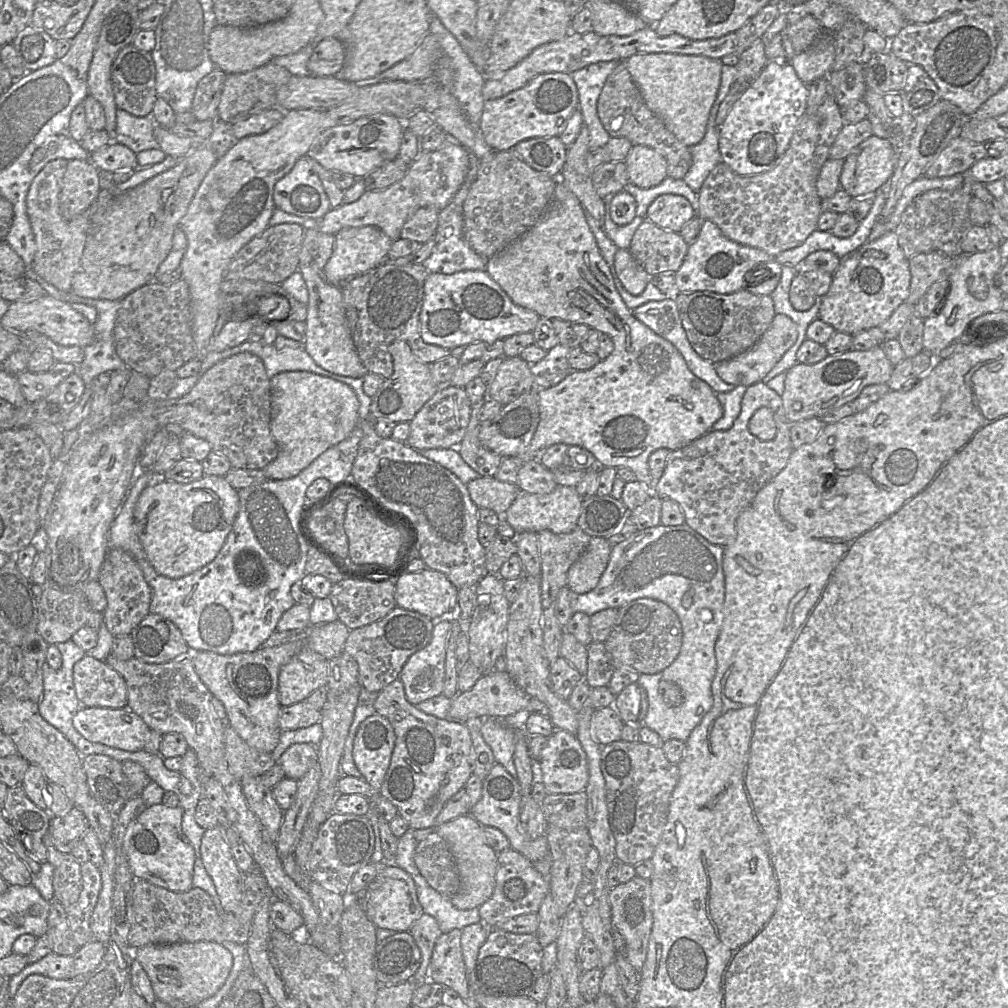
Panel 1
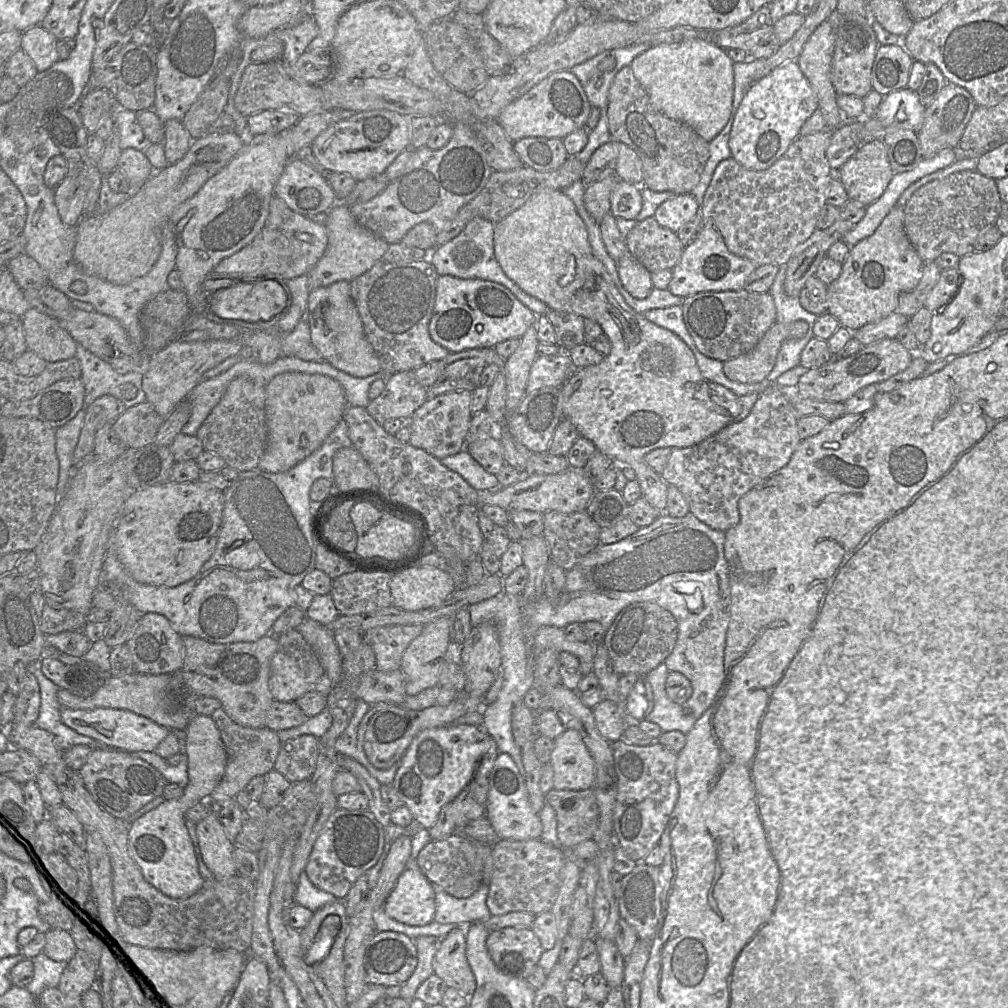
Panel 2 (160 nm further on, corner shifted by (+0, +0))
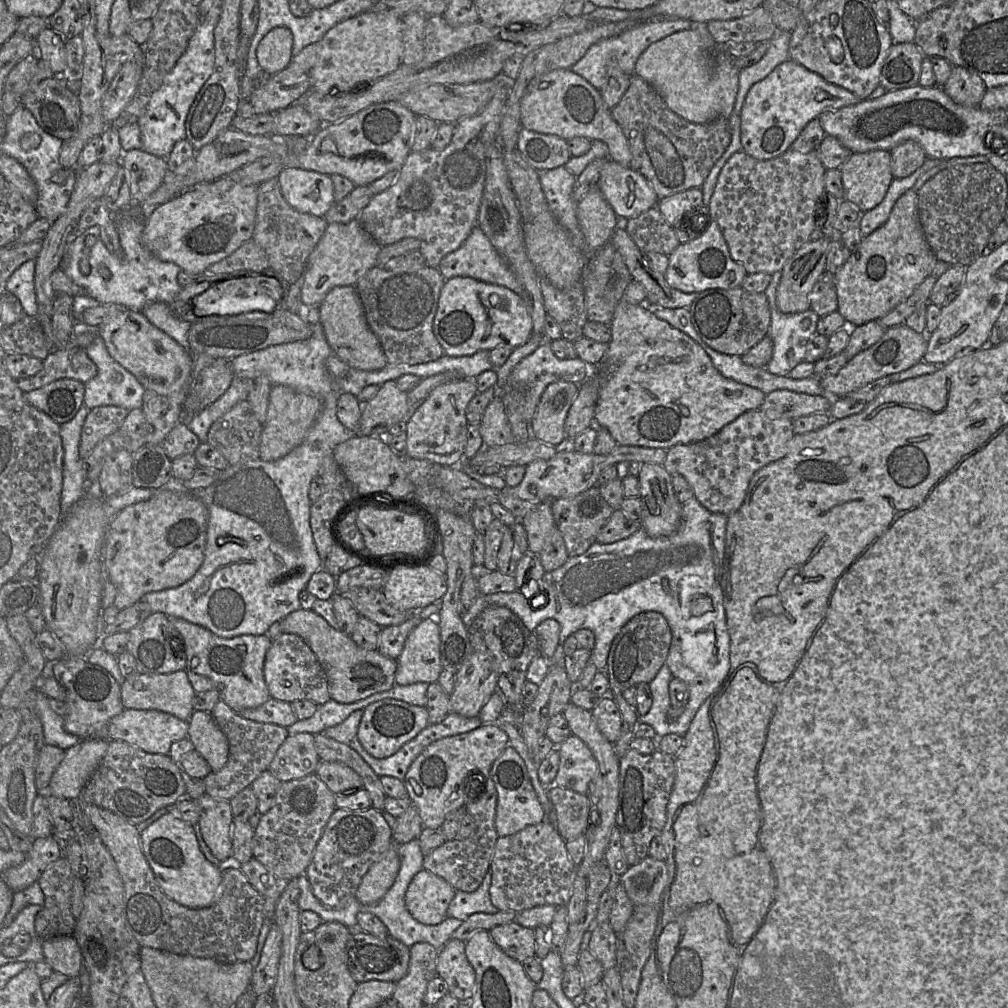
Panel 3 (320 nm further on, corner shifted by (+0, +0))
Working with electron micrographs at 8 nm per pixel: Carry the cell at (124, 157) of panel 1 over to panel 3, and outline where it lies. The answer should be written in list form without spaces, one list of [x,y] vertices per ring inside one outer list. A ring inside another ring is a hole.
[[[143,149],[124,152],[120,166],[130,172],[130,194],[135,204],[142,204],[169,174],[165,158],[147,153]]]

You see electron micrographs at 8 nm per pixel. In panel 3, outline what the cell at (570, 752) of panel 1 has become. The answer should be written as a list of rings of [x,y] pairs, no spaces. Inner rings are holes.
[[[573,734],[556,747],[559,767],[554,786],[588,794],[589,785],[597,773],[597,760],[591,750]]]

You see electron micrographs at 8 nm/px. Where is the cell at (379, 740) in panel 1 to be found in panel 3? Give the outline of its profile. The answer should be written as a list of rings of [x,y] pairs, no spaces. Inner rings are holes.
[[[384,699],[370,704],[363,710],[358,739],[363,748],[377,759],[394,755],[404,744],[429,725],[426,707],[410,705],[403,701]]]

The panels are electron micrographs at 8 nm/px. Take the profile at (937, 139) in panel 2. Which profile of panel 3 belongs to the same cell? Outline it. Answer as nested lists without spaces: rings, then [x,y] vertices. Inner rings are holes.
[[[952,66],[942,88],[955,103],[968,107],[978,106],[988,90],[981,78],[959,66]]]

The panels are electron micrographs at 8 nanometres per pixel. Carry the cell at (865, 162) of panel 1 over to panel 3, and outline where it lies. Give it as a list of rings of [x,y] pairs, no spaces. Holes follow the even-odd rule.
[[[887,150],[851,153],[839,169],[844,200],[860,213],[876,207],[894,179],[891,173],[891,155]]]

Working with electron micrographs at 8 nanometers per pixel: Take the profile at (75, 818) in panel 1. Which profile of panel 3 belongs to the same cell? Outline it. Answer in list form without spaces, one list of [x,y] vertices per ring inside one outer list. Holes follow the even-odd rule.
[[[54,836],[36,838],[25,861],[2,873],[7,886],[13,892],[26,889],[40,878],[53,862],[62,856],[62,851]]]

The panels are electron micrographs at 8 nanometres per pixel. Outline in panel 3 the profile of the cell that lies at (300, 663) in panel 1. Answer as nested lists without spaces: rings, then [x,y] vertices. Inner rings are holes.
[[[283,632],[272,641],[264,661],[264,679],[270,698],[289,703],[310,700],[317,705],[331,699],[323,667],[308,644],[296,634]]]

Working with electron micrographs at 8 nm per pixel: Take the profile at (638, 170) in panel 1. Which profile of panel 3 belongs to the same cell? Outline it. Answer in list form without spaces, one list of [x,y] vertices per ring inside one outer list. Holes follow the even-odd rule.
[[[548,69],[534,81],[521,100],[521,127],[541,133],[556,135],[565,140],[586,137],[600,140],[608,147],[609,159],[624,167],[630,167],[631,152],[627,139],[611,116],[598,89],[571,69]]]

